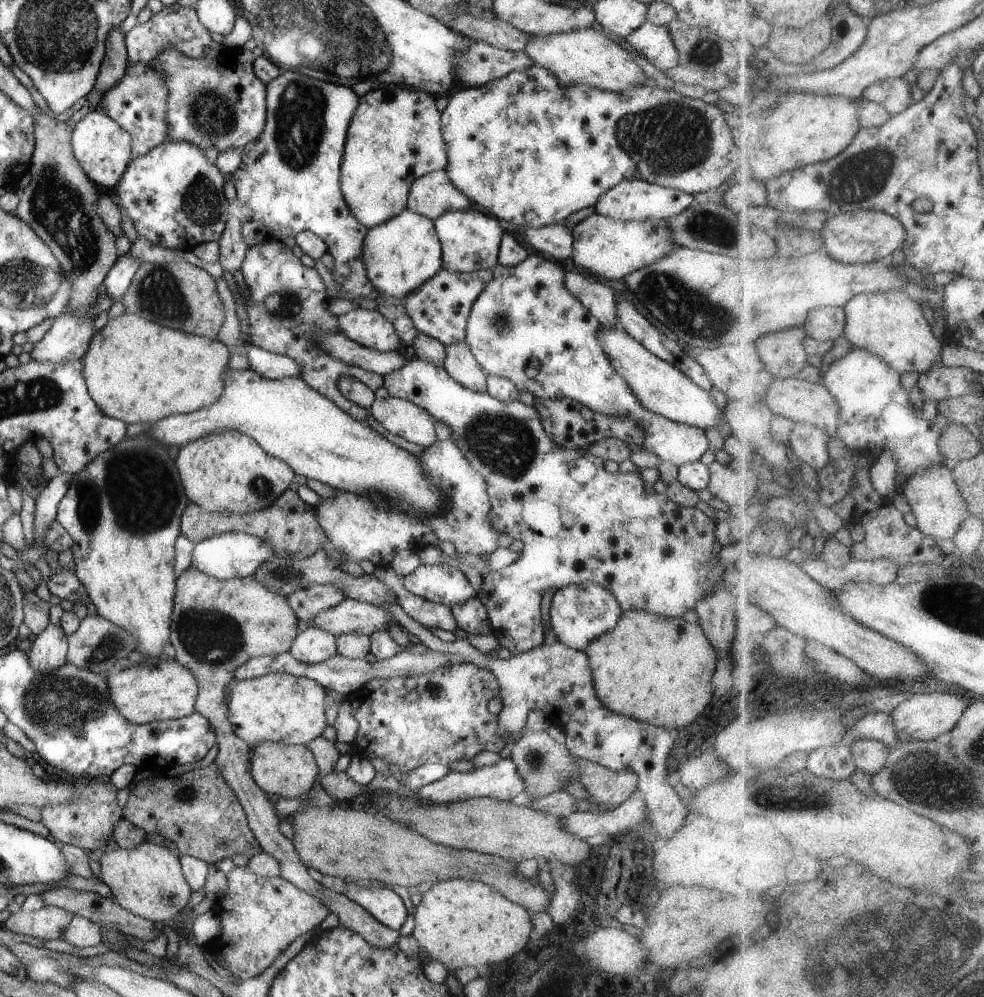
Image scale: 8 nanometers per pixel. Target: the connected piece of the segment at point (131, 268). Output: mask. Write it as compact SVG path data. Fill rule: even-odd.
M132 253L120 255L102 281L101 292L106 293L115 301L120 301L131 285L134 273L138 270L140 263L142 263L141 260Z

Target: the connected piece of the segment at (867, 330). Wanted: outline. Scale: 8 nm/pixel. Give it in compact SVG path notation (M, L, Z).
M904 291L864 293L852 299L847 308L846 336L854 347L868 349L881 356L902 374L920 374L934 369L944 358L945 343L932 332L922 302Z

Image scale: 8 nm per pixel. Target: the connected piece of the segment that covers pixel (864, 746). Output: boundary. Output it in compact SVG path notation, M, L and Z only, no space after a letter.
M878 739L858 740L852 747L859 768L872 776L887 765L891 753L888 743Z

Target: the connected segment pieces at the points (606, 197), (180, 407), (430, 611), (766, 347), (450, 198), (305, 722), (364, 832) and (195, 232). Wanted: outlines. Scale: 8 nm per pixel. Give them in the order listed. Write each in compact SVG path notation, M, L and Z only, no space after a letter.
M623 180L599 196L593 204L599 215L613 218L617 221L643 221L648 219L671 219L684 212L694 204L693 195L672 187L663 187L645 180Z
M125 312L115 317L114 320L110 320L97 334L94 333L86 357L83 357L83 373L92 400L94 400L97 407L100 408L105 415L123 420L127 425L137 422L158 422L170 415L193 413L194 411L199 411L201 408L206 408L214 404L224 392L223 374L228 368L230 356L231 353L228 351L226 345L221 343L218 339L210 340L202 335L191 335L187 332L179 331L178 329L166 328L144 320L142 317Z
M390 566L387 568L376 567L371 575L384 581L397 594L398 604L402 610L423 627L441 628L442 630L450 630L450 632L458 627L449 606L413 595L404 586L405 577L398 576Z
M798 327L762 335L757 340L760 356L776 378L795 377L809 365L808 334L806 327Z
M441 170L422 175L411 184L407 207L434 220L444 212L469 209L472 203L454 186L448 173Z
M268 673L231 684L228 699L229 721L233 731L251 748L266 741L307 745L311 740L324 736L324 732L329 730L326 724L326 701L330 702L329 699L328 690L316 681L286 673Z
M310 807L293 813L288 820L296 831L292 842L300 860L307 868L312 867L322 875L340 877L352 883L367 879L372 885L404 888L418 886L422 882L470 878L487 884L508 900L526 907L532 914L547 912L553 899L538 879L521 875L514 861L433 843L372 810Z
M166 140L146 154L130 160L120 179L120 198L139 236L152 244L177 251L192 251L196 245L217 241L224 232L228 216L228 199L224 195L227 179L220 169L211 164L205 151L188 141Z

